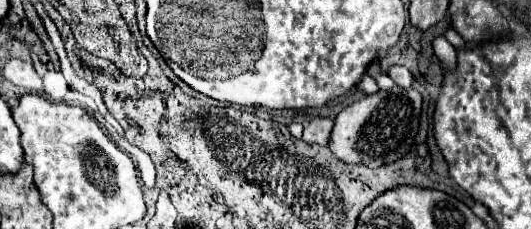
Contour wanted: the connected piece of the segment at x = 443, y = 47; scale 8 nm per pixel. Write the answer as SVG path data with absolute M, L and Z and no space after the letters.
M443 36L434 39L433 48L439 62L444 65L444 69L447 69L447 71L454 71L457 65L456 48Z

